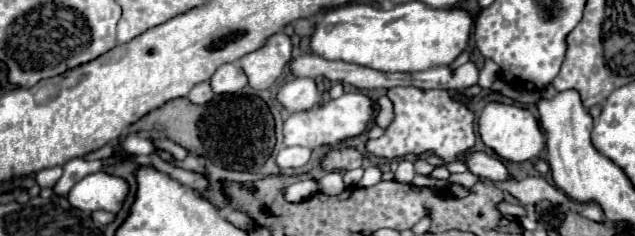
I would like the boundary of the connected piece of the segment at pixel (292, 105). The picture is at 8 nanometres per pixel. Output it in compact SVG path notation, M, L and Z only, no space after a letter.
M296 77L296 79L284 83L278 89L276 99L284 105L286 111L296 113L296 111L312 109L318 103L318 99L320 99L320 91L318 91L314 79Z

